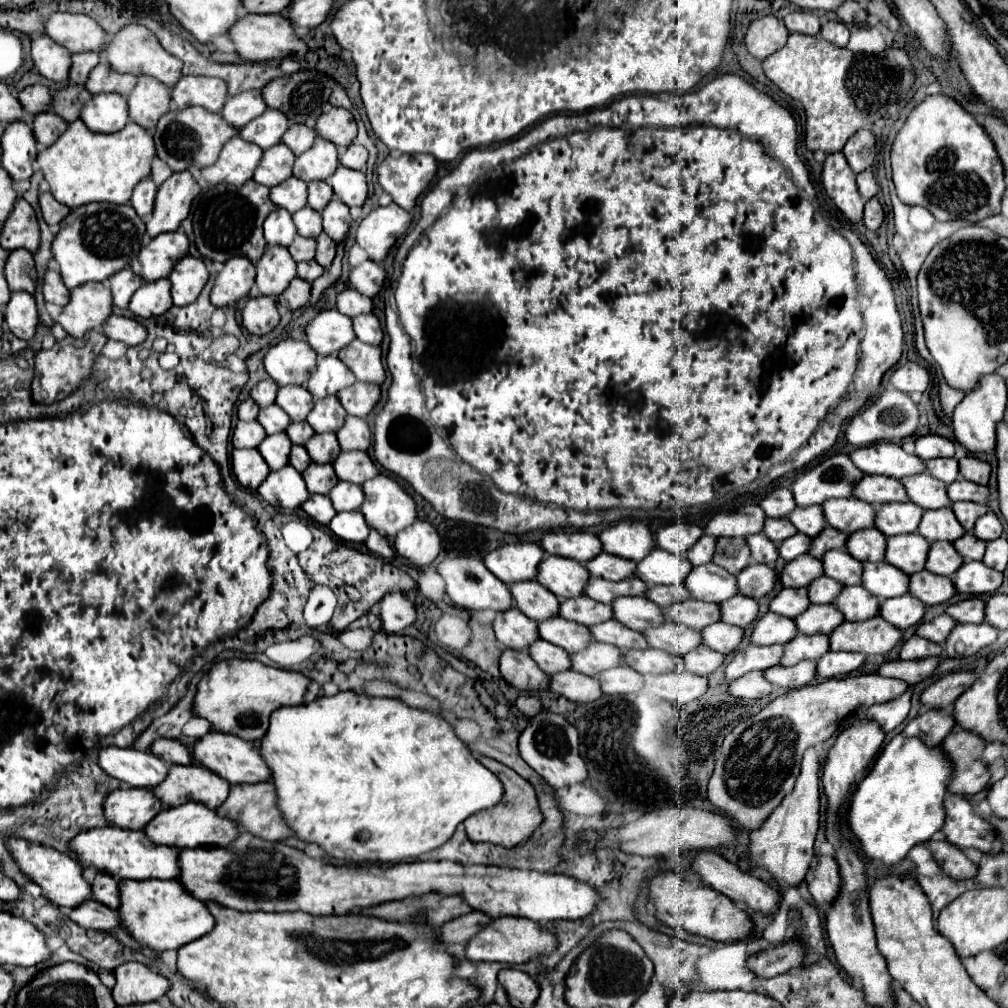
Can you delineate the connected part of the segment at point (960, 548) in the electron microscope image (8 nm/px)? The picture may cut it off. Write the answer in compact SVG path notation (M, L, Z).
M966 532L960 540L956 540L956 542L952 542L952 544L954 544L956 552L958 552L964 560L982 560L984 548L986 548L986 542L976 540L976 536L970 534L970 532Z

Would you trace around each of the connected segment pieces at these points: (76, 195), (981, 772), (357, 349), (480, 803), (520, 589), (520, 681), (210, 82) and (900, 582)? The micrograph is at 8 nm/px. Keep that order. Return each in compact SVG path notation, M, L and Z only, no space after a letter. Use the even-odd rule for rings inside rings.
M74 120L52 146L38 152L36 168L42 170L52 196L68 208L78 208L90 202L126 204L134 186L150 174L154 156L152 136L134 122L128 122L126 128L116 134L98 134L88 130L82 120Z
M954 730L944 738L942 750L954 764L954 776L948 784L948 792L956 794L978 794L990 782L990 770L982 762L986 740L980 740L976 732Z
M352 340L338 352L338 358L354 372L360 382L382 384L386 378L380 346L362 344L362 340Z
M338 692L336 696L322 696L316 698L310 704L300 706L282 706L270 716L270 728L260 740L260 750L264 760L268 762L272 770L272 782L276 784L276 794L280 794L280 812L284 812L284 820L288 820L288 826L294 830L294 834L304 842L316 842L322 846L330 856L348 860L354 864L362 862L400 862L408 858L416 858L424 852L430 852L438 846L442 846L456 830L460 822L464 822L468 816L494 808L502 796L504 788L498 776L494 776L484 764L480 764L478 758L472 756L470 748L456 736L454 726L444 720L440 714L434 714L430 710L412 708L402 700L394 698L370 698L356 692Z
M536 580L526 582L514 582L510 584L510 594L516 602L516 606L532 620L546 620L548 616L558 614L558 598L552 596L552 592L540 588Z
M504 648L500 656L500 672L516 690L538 692L548 684L548 674L544 674L524 650Z
M182 76L172 88L172 102L178 108L202 106L210 112L220 112L226 100L224 82L208 76Z
M864 562L862 586L878 600L886 600L908 592L908 576L888 562Z

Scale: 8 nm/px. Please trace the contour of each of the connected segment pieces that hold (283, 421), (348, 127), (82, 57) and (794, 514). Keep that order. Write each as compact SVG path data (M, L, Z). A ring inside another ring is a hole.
M276 404L266 406L266 408L260 408L260 412L258 412L258 422L264 426L266 434L284 432L284 428L290 424L286 412L280 412L280 408L278 408Z
M330 108L316 122L316 134L334 142L336 146L348 146L356 138L354 116L344 108Z
M78 52L72 54L72 66L70 66L70 82L74 84L84 84L88 78L88 72L98 64L98 54L96 52Z
M812 505L809 507L796 507L788 516L786 516L798 532L806 534L806 536L816 536L816 532L820 532L826 526L824 514L820 505Z

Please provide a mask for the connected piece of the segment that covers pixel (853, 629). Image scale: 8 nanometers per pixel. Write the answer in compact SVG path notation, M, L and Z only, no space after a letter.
M880 616L862 622L842 622L830 634L830 650L886 654L902 638L902 630L888 624Z

